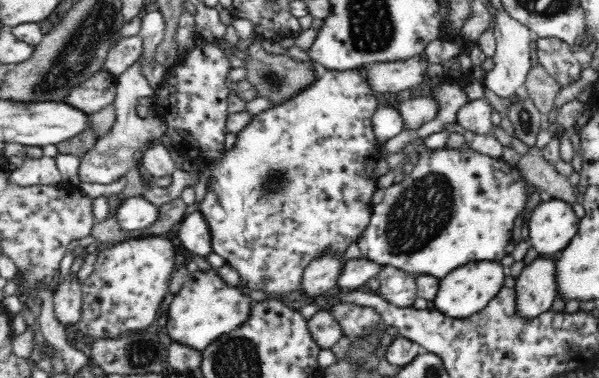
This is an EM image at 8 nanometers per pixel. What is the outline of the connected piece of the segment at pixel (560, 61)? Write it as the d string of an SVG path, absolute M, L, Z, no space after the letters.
M536 37L538 62L555 78L559 88L577 82L582 66L575 58L569 43L553 37Z

